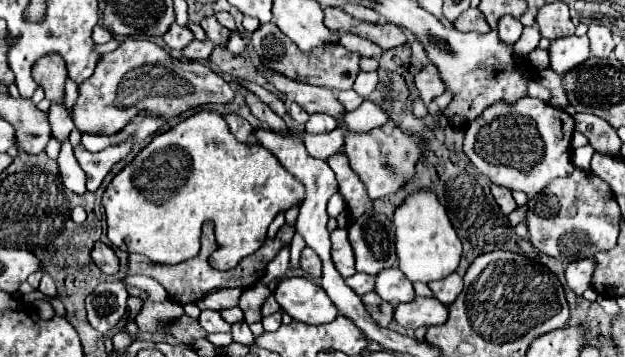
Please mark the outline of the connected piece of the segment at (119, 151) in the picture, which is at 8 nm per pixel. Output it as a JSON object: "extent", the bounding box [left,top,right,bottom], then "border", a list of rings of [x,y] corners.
{"extent":[73,140,133,192],"border":[[[125,140],[121,144],[115,144],[115,146],[109,146],[97,154],[93,152],[87,152],[83,146],[75,146],[73,152],[75,152],[75,158],[79,162],[79,166],[83,168],[83,172],[87,174],[87,190],[95,192],[103,178],[111,172],[111,168],[123,160],[133,148],[133,140]]]}

